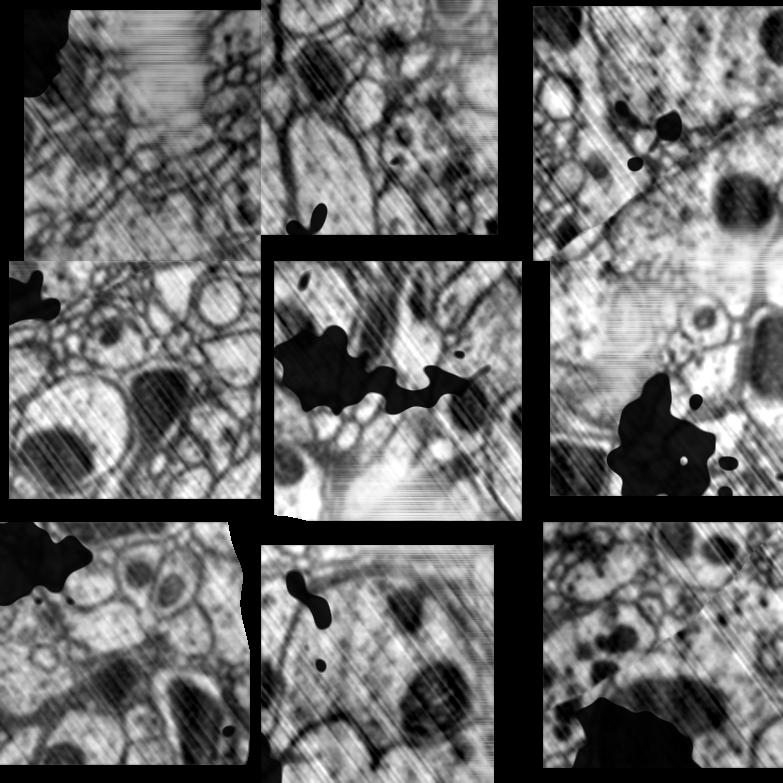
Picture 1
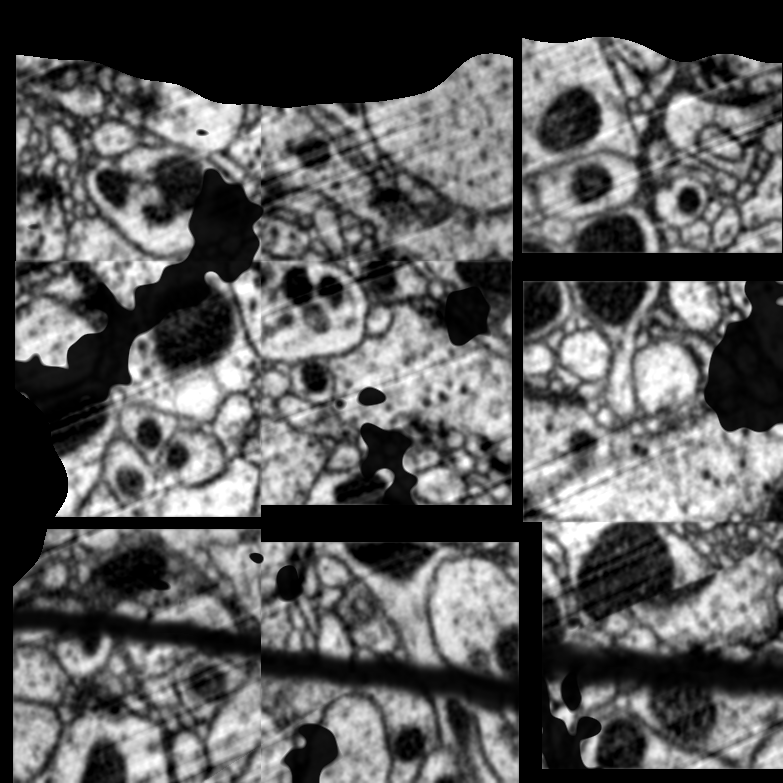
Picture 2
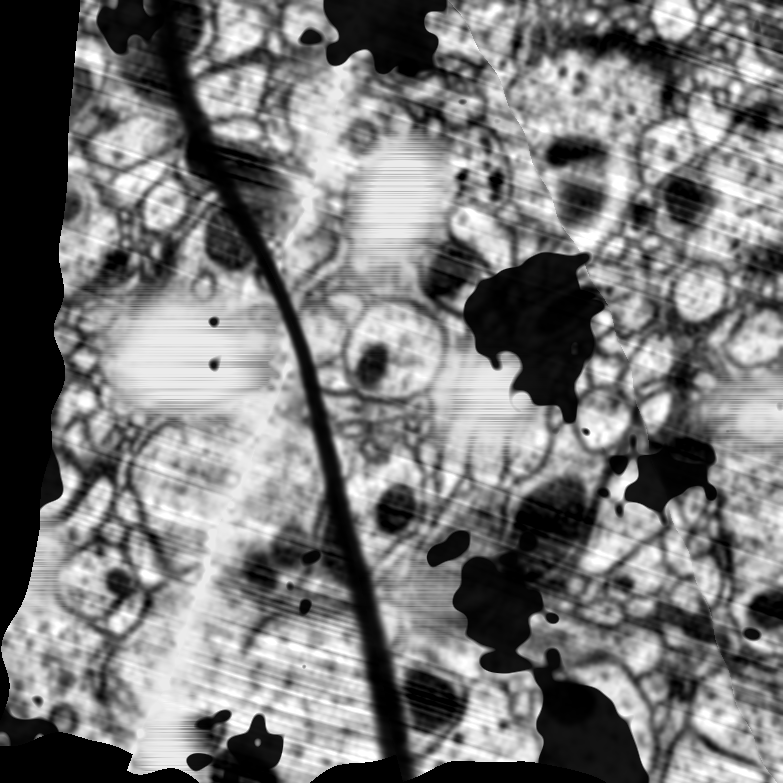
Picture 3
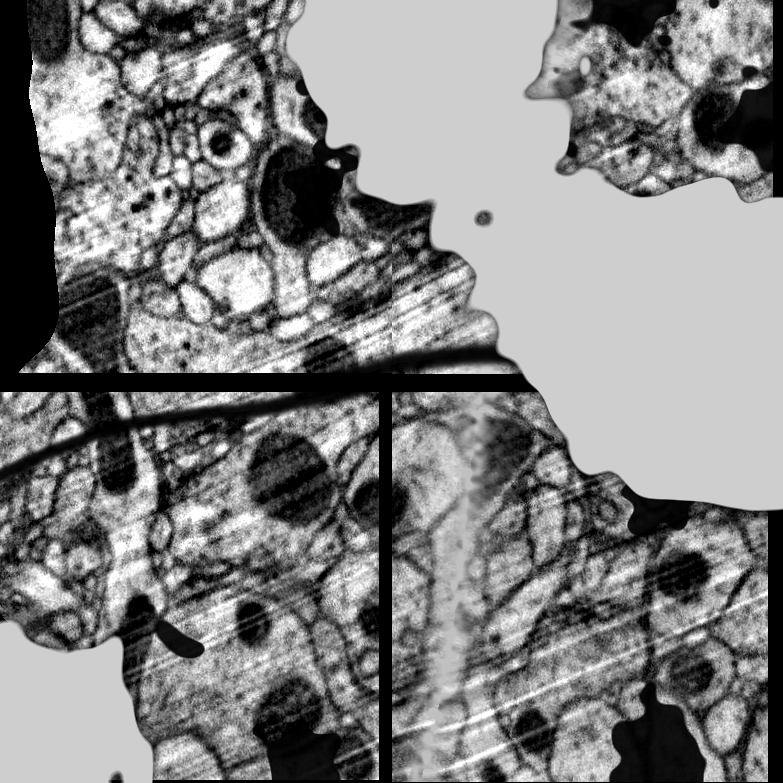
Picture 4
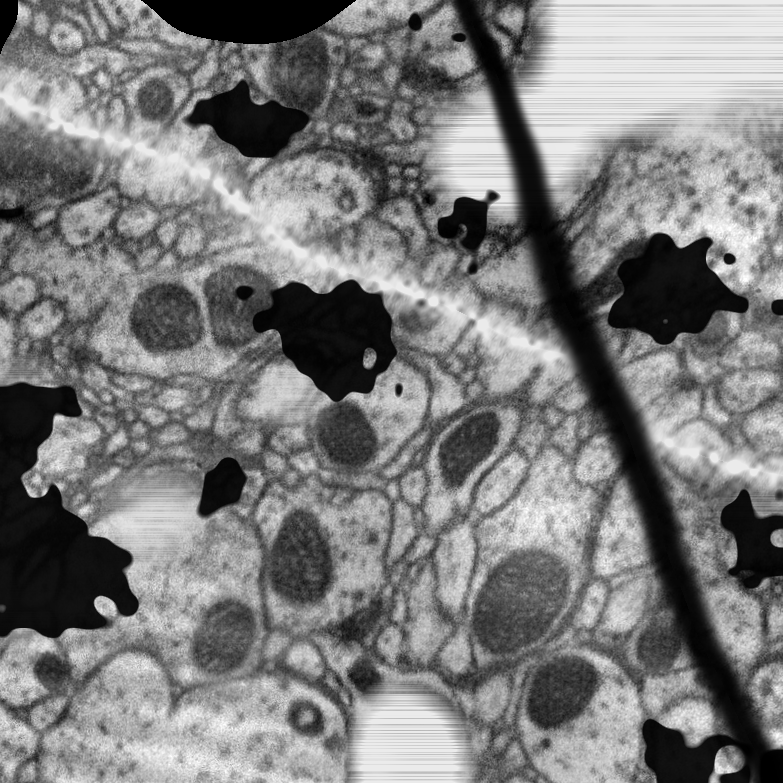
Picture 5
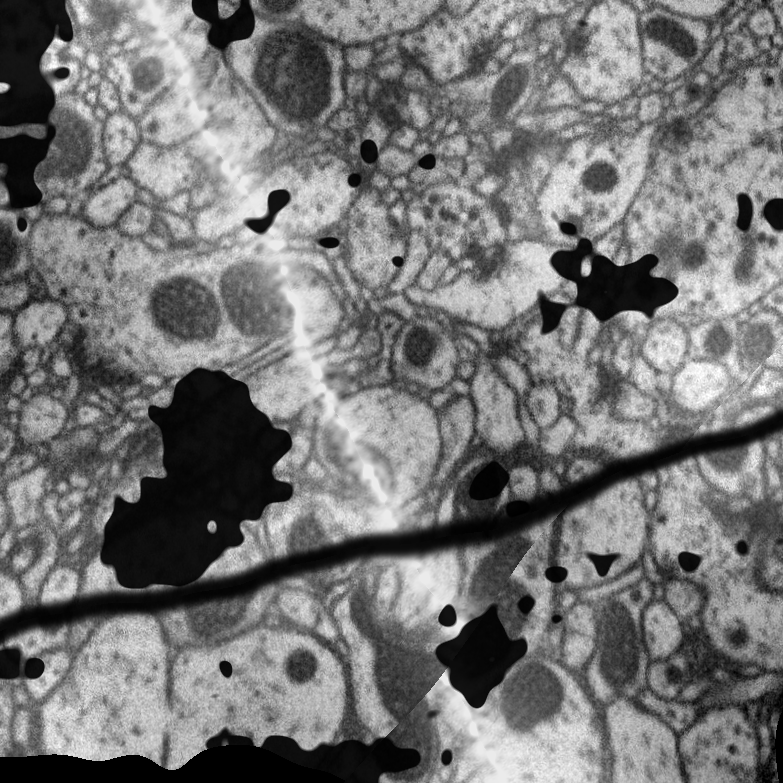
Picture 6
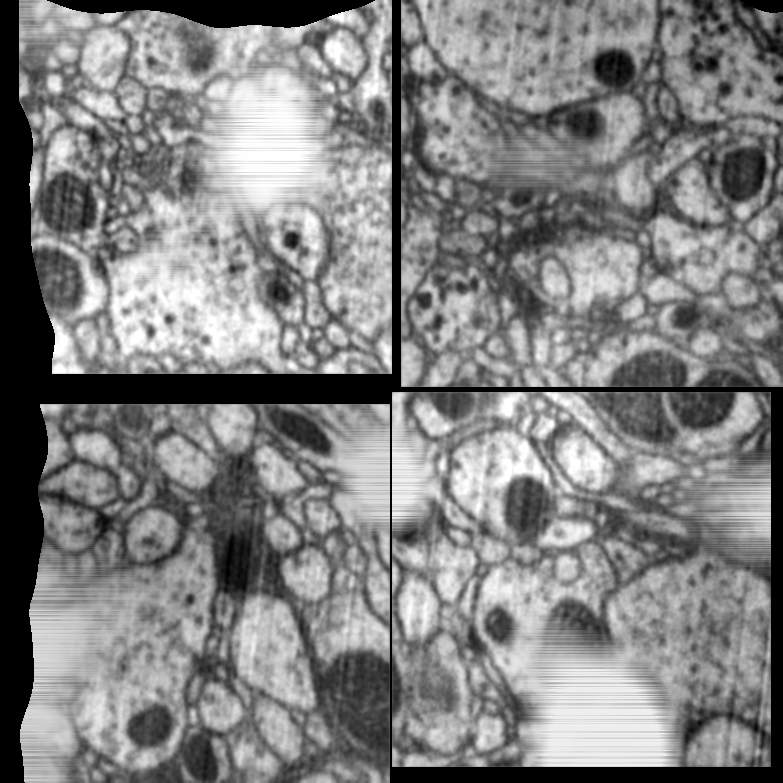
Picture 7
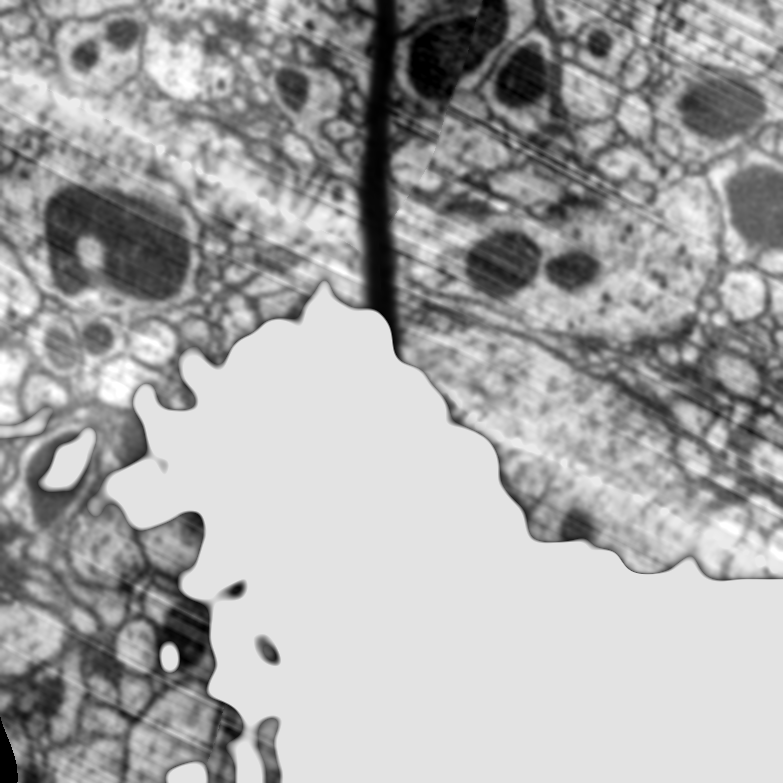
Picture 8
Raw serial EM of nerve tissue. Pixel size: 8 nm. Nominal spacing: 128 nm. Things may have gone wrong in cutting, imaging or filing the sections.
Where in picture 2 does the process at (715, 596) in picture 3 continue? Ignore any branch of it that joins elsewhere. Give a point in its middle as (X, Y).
(190, 767)

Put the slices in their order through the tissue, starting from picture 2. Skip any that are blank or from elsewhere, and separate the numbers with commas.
2, 4, 1, 8, 6, 5, 7, 3

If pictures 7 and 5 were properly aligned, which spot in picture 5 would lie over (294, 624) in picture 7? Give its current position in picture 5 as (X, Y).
(611, 499)

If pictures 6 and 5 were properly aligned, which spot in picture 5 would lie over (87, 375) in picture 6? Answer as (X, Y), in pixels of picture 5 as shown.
(73, 379)

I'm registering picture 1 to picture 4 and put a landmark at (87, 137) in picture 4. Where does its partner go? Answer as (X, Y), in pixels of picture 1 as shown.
(569, 317)

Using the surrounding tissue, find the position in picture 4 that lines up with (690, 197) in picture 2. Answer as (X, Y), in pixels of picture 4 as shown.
(215, 140)

